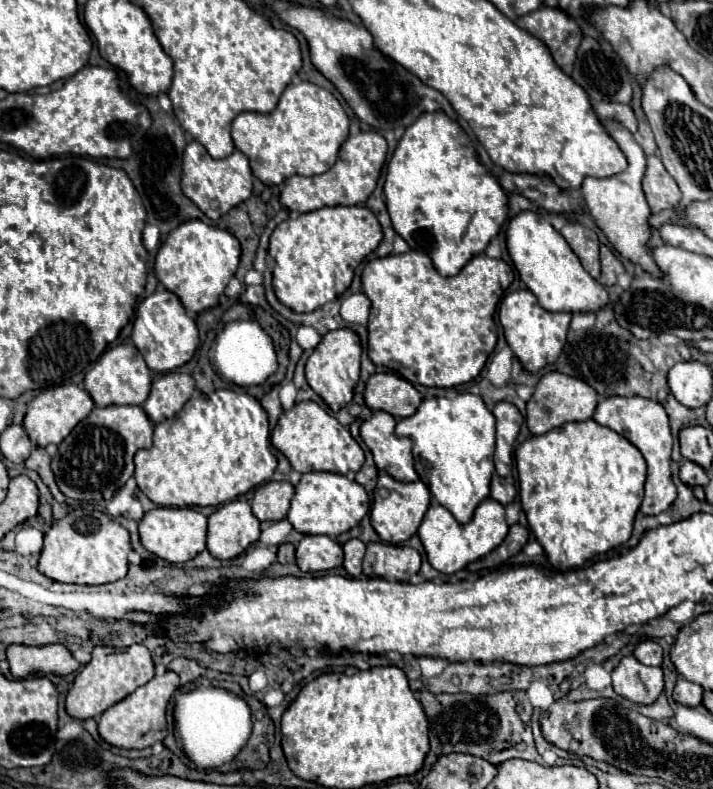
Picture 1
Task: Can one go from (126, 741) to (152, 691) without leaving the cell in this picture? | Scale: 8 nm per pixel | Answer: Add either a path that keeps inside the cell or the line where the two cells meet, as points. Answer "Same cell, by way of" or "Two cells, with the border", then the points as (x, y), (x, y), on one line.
Same cell, by way of (147, 709)

